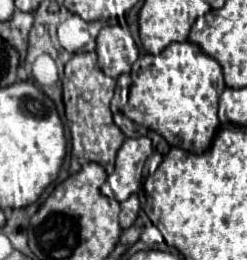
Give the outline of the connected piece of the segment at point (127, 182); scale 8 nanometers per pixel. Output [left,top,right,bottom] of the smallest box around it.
[107,136,153,202]

